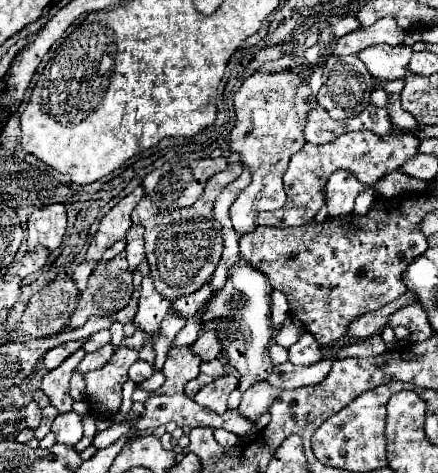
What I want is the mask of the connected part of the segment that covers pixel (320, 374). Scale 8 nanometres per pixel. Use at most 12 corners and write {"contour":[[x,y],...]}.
{"contour":[[336,355],[310,367],[286,361],[266,381],[282,389],[318,385],[332,369]]}

